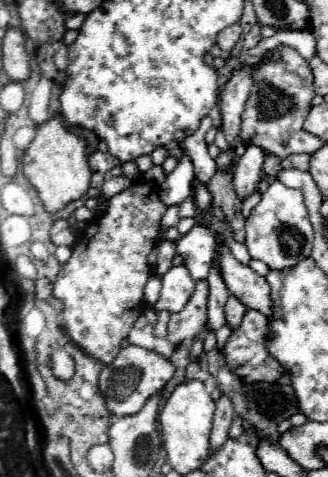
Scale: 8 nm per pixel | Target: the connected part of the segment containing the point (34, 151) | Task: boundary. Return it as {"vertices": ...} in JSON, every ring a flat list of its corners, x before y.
{"vertices":[[59,116,37,126,37,136,29,144,23,156,23,172,29,182,37,188,39,198,47,212,57,212,73,200,79,200,87,194,91,184,91,168,89,168,89,154,87,154,87,140,81,134,67,130]]}

